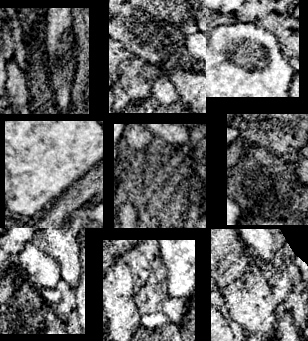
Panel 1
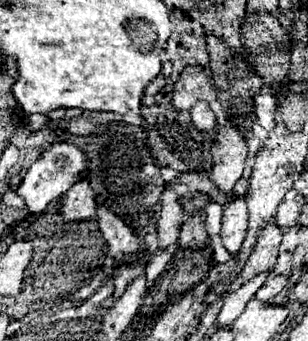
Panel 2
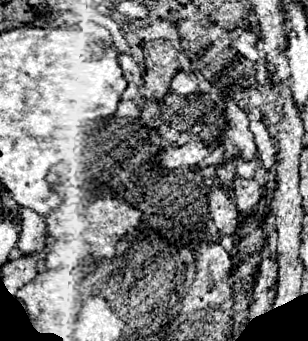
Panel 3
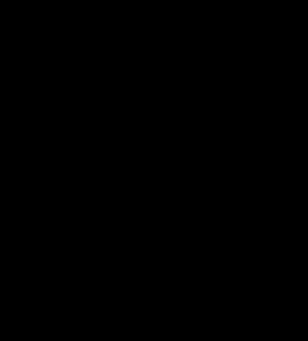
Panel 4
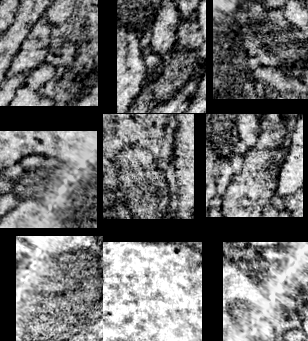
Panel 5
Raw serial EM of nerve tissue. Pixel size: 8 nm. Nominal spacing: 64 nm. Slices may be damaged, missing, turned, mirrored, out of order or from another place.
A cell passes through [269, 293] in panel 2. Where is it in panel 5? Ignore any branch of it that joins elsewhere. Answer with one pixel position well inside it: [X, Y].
[41, 76]

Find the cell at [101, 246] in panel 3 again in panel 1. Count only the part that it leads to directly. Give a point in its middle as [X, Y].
[135, 134]

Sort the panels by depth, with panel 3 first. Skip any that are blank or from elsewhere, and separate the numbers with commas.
3, 5, 2, 1

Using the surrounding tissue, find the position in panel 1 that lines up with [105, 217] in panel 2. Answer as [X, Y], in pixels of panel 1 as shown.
[164, 132]

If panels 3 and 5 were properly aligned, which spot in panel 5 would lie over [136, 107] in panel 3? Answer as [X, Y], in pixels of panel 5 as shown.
[238, 9]

